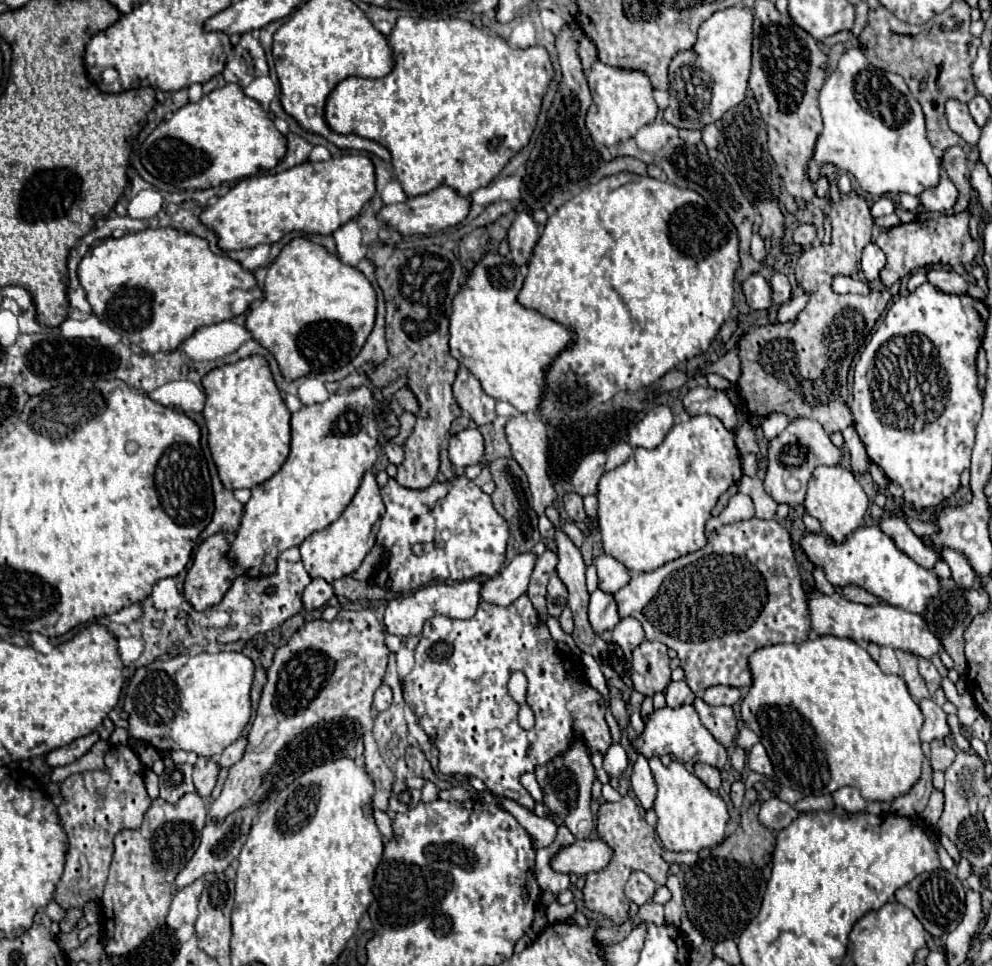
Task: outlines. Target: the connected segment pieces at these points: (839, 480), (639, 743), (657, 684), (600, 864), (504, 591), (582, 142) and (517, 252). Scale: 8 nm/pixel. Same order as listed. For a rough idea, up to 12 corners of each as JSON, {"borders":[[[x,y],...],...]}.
{"borders":[[[841,466],[815,468],[805,510],[837,544],[869,508]],[[693,706],[655,710],[641,738],[645,758],[723,768],[727,750]],[[645,638],[633,650],[633,688],[667,686],[667,646]],[[577,840],[553,858],[557,872],[587,876],[613,858],[603,840]],[[515,556],[483,582],[481,598],[499,606],[527,592],[537,556]],[[571,26],[555,34],[563,76],[527,162],[521,202],[543,210],[571,184],[647,174],[603,160],[585,128],[591,92]],[[519,212],[509,230],[511,258],[529,264],[537,240],[533,218]]]}

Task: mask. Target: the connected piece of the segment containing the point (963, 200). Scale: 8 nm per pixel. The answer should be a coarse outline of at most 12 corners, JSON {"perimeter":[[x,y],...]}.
{"perimeter":[[961,146],[945,150],[941,162],[959,190],[953,212],[967,210],[973,188]]}

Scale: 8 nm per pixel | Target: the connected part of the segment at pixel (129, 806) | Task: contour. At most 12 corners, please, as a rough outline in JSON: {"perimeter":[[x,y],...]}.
{"perimeter":[[129,746],[61,782],[69,836],[55,902],[103,896],[115,834],[151,806]]}

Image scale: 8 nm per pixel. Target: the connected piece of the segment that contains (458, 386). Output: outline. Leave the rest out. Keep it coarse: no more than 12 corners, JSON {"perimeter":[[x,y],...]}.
{"perimeter":[[461,366],[453,394],[477,426],[497,418],[495,398]]}

